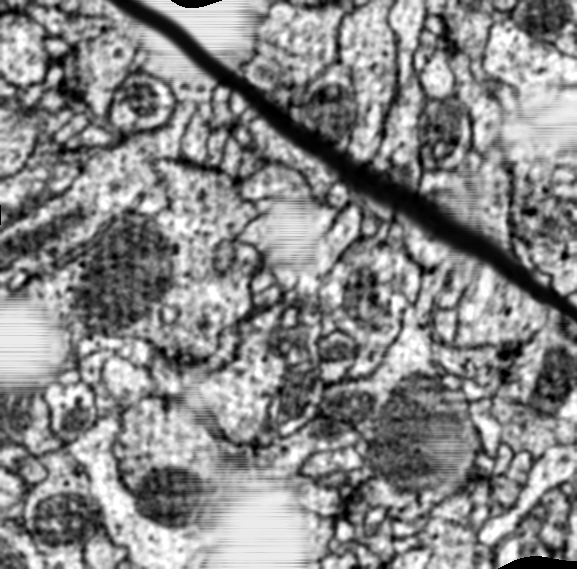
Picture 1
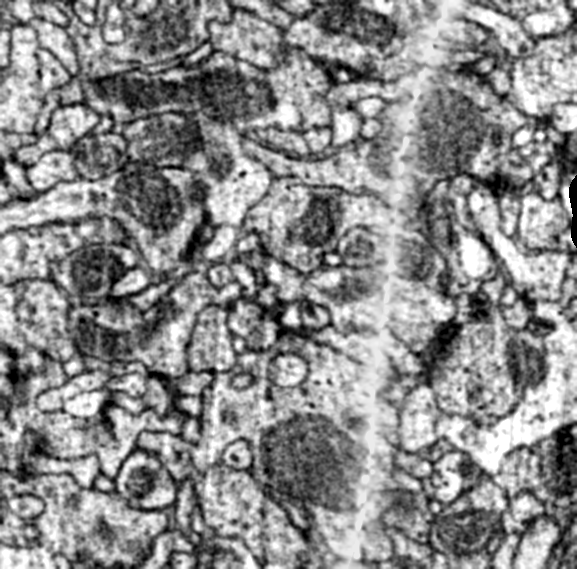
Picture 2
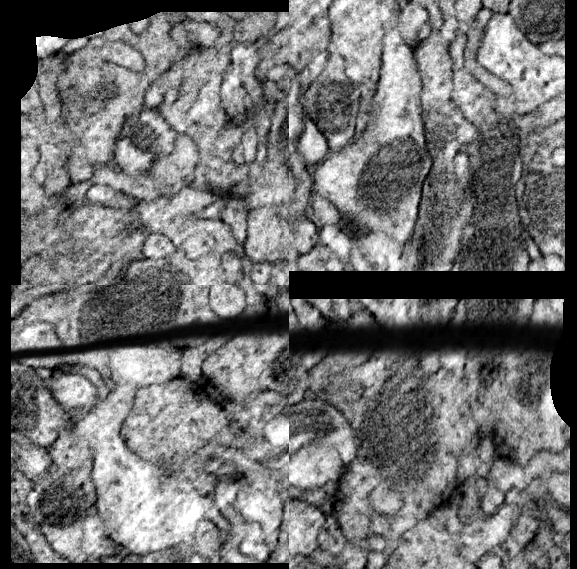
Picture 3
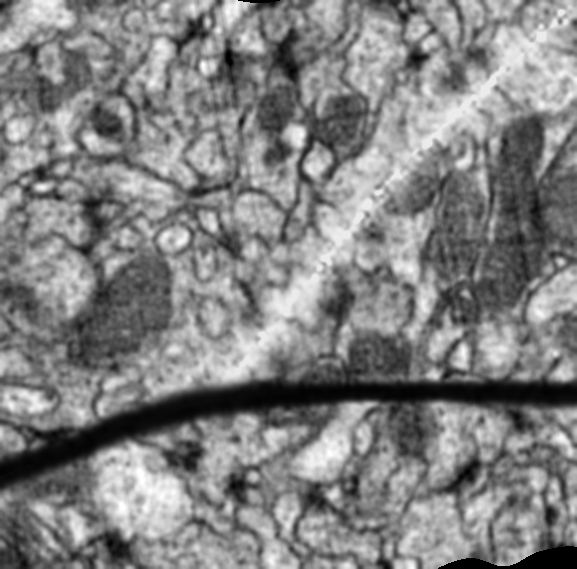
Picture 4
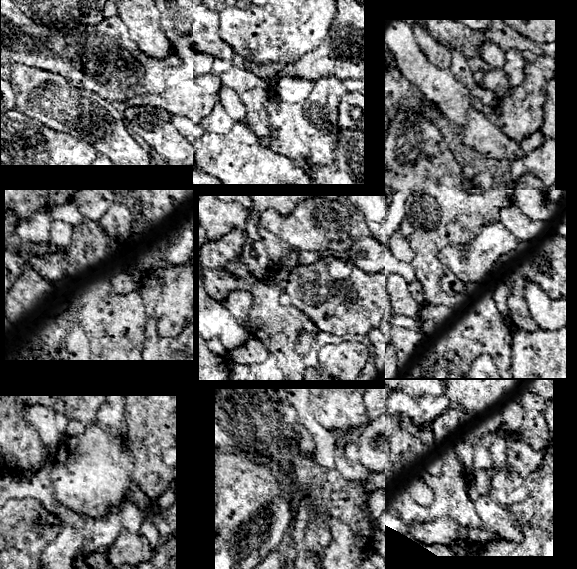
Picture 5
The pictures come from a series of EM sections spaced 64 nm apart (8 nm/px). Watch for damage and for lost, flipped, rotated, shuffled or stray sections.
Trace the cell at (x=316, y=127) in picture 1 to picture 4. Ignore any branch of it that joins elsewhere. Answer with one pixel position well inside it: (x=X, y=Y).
(x=340, y=113)

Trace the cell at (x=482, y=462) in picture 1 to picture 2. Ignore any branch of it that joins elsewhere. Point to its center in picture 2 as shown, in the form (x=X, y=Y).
(x=465, y=57)

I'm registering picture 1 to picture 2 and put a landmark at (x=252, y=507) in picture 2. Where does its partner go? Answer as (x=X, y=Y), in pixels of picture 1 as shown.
(x=92, y=206)

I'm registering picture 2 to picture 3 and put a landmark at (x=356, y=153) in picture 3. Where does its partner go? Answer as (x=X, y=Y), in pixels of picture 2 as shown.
(x=138, y=237)

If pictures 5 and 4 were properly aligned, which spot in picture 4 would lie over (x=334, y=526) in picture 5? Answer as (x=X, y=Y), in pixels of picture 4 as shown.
(x=45, y=391)

